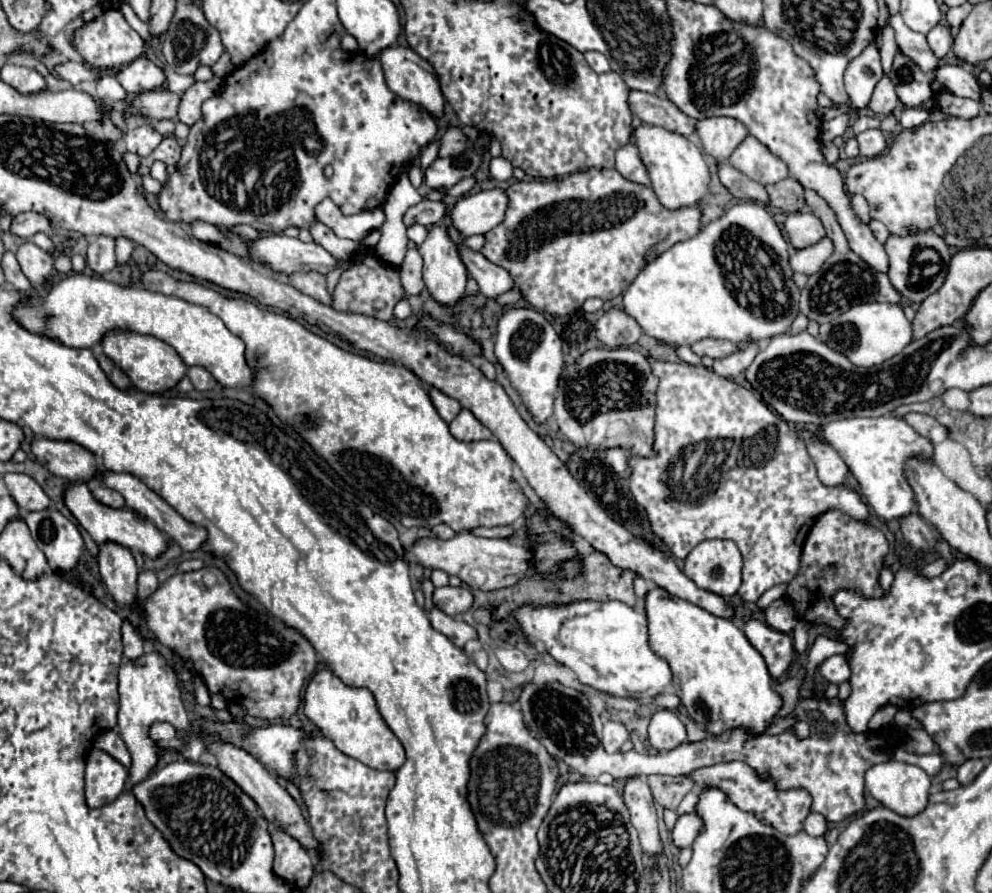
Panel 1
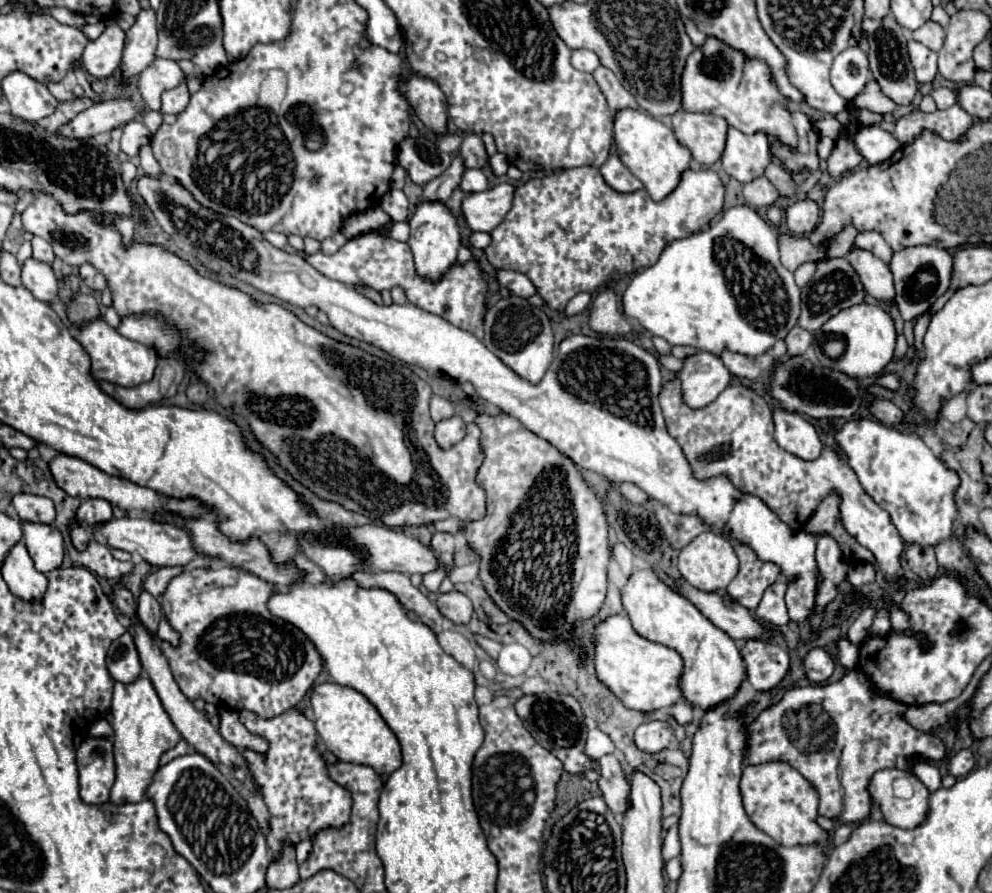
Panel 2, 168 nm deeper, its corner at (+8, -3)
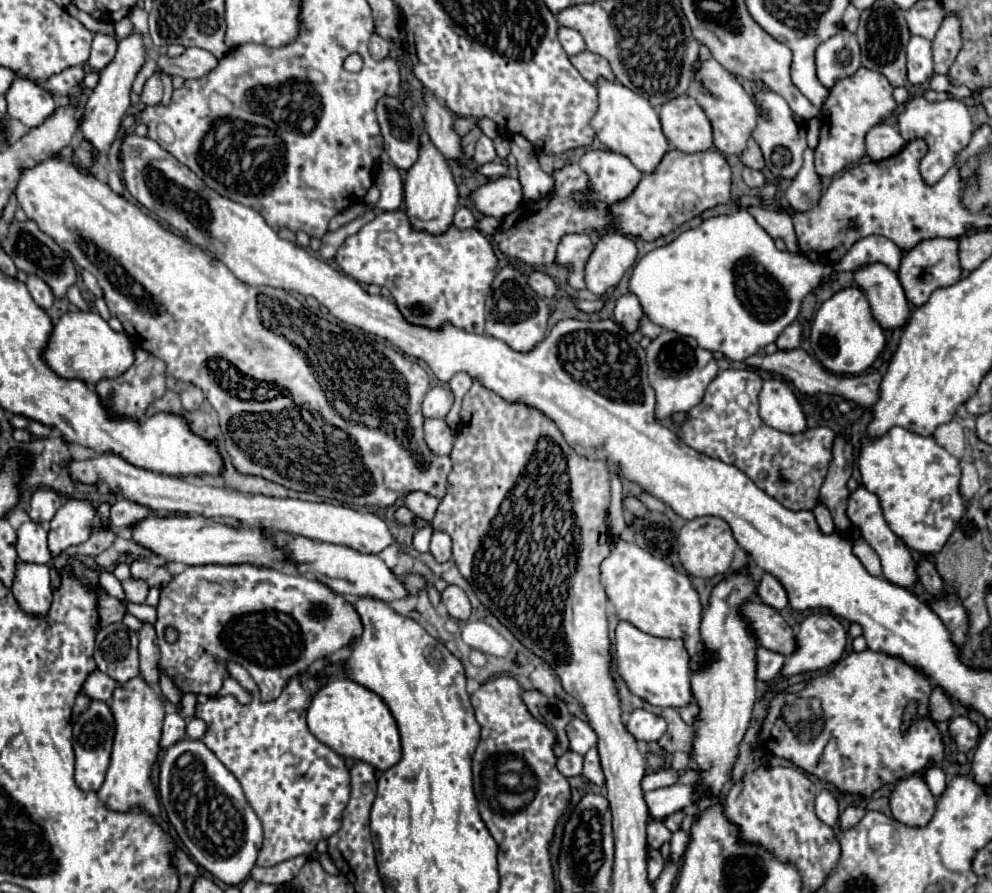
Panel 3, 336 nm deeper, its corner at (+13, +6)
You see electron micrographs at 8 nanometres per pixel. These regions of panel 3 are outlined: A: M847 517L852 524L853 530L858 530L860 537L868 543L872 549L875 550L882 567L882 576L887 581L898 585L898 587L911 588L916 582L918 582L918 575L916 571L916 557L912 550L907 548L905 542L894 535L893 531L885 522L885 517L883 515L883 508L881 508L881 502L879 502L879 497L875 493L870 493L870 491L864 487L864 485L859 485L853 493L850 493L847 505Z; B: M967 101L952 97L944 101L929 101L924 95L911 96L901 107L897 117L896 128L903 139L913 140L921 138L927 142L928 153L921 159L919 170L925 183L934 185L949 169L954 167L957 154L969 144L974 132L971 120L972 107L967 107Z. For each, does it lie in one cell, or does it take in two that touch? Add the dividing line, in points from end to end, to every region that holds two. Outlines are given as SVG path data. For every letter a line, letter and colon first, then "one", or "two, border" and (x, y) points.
A: one
B: one

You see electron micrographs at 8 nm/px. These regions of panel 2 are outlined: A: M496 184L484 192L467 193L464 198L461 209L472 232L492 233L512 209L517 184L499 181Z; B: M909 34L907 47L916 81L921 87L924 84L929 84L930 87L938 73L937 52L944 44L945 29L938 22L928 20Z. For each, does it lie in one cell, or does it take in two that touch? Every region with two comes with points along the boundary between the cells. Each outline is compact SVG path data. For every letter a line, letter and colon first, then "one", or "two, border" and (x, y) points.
A: one
B: two, border (910, 38), (923, 44), (936, 52)

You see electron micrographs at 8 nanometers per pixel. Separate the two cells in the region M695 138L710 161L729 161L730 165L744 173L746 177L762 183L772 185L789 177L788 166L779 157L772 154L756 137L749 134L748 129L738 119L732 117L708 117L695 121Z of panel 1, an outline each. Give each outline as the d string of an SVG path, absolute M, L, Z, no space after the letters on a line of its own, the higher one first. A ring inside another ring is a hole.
M708 117L695 121L695 138L710 161L727 161L749 131L732 117Z
M750 134L736 147L727 161L738 169L738 172L765 186L789 177L786 163Z

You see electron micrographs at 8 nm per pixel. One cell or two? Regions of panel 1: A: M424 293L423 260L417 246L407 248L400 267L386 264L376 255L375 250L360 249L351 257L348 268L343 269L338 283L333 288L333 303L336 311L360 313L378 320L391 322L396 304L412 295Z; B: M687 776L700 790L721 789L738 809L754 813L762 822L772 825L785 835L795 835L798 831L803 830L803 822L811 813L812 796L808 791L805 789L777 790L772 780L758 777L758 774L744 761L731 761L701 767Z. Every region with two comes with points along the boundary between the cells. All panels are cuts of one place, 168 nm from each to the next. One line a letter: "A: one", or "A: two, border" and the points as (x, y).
A: two, border (399, 268), (399, 278), (408, 296)
B: one

